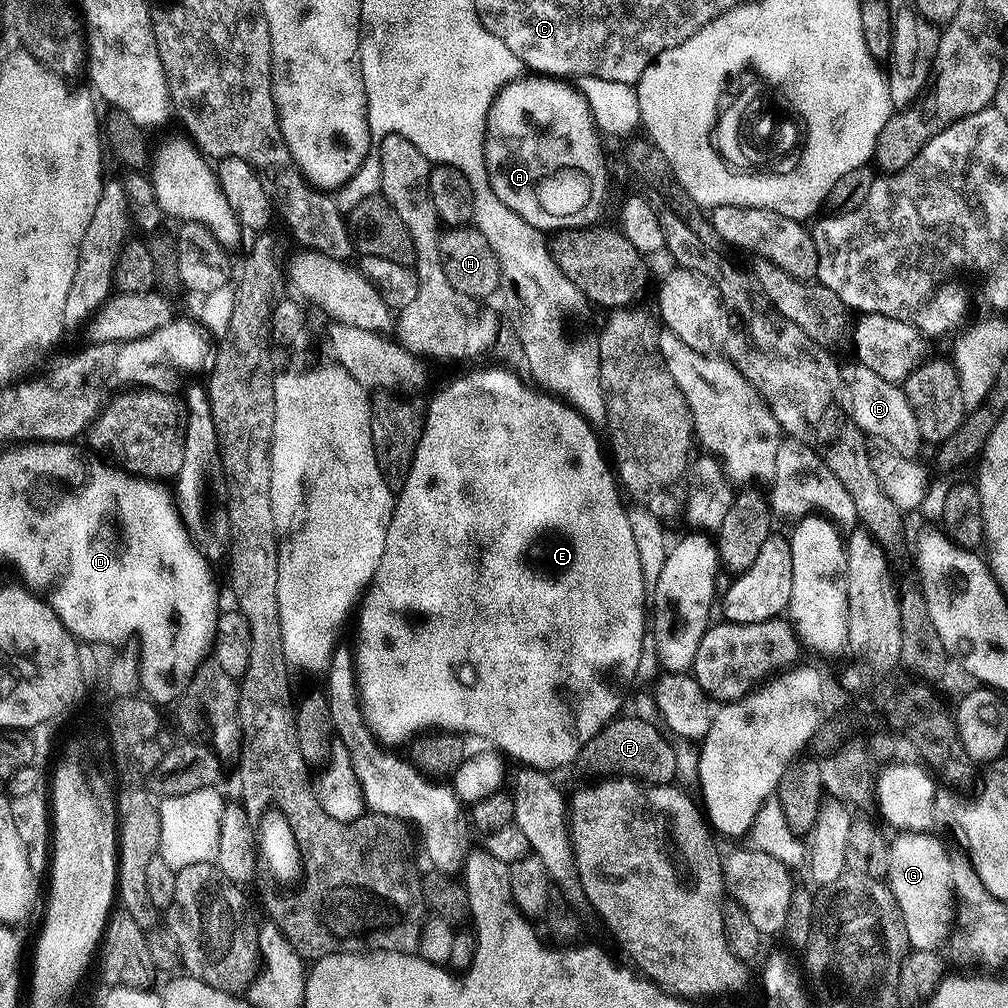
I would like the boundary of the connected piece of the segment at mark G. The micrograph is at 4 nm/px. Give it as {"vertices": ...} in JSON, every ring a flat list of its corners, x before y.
{"vertices":[[931,831,900,832,897,840,893,839,890,844,890,866,886,877,887,886,898,902,898,910,902,914,902,922,906,926,908,943,918,952,934,952,943,949,943,944,949,943,958,907,956,887,954,886,957,865,952,864,943,844,932,835]]}

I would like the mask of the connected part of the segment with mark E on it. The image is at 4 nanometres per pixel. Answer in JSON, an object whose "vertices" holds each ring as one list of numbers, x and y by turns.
{"vertices":[[476,368,476,369,474,369,474,370,473,370,473,372,468,372,468,373,466,373,466,374,465,374,465,376,460,376,460,377,458,377,458,378,457,378,457,380,452,380,452,381,450,381,450,382,449,382,449,384,448,384,448,385,446,385,446,386,445,386,445,388,444,388,444,389,442,389,442,390,441,390,441,392,440,392,440,393,438,393,438,394,437,394,437,396,436,396,436,397,434,397,434,398,433,398,433,400,432,400,432,401,430,401,430,402,429,402,429,404,428,404,428,408,427,408,427,404,426,404,426,415,425,415,425,418,424,418,424,433,423,433,423,434,422,434,422,438,421,438,421,439,420,439,420,441,419,441,419,442,418,442,418,450,417,450,417,451,416,451,416,453,415,453,415,454,414,454,414,462,413,462,413,463,412,463,412,465,411,465,411,466,410,466,410,474,409,474,409,475,408,475,408,477,407,477,407,478,406,478,406,482,405,482,405,483,404,483,404,487,403,487,403,488,401,488,401,489,399,489,399,492,398,492,398,495,397,495,397,496,396,496,396,508,395,508,395,510,393,510,393,512,392,512,392,517,391,517,391,518,390,518,390,526,389,526,389,527,388,527,388,533,387,533,387,534,386,534,386,546,385,546,385,547,384,547,384,553,383,553,383,554,382,554,382,558,381,558,381,559,380,559,380,565,379,565,379,567,377,567,377,568,376,568,376,570,375,570,375,572,374,572,374,573,373,573,373,575,372,575,372,580,371,580,371,583,370,583,370,584,368,584,368,586,367,586,367,588,366,588,366,591,365,591,365,592,364,592,364,593,363,593,363,596,362,596,362,603,361,603,361,604,360,604,360,605,359,605,359,608,360,608,360,607,361,607,361,608,360,608,360,625,358,625,358,626,357,626,357,628,356,628,356,644,355,644,355,643,354,643,354,667,355,667,355,669,356,669,356,686,357,686,357,689,358,689,358,695,359,695,359,697,360,697,360,707,361,707,361,708,363,708,363,710,364,710,364,721,366,721,366,723,367,723,367,724,368,724,368,728,369,728,369,730,370,730,370,731,371,731,371,732,372,732,372,734,373,734,373,736,375,736,375,737,376,737,376,739,377,739,377,740,379,740,379,741,380,741,380,743,381,743,381,744,383,744,383,745,385,745,385,746,400,746,400,745,396,745,396,744,404,744,404,743,405,743,405,744,404,744,404,745,407,745,407,744,408,744,408,743,409,743,409,741,411,741,411,740,412,740,412,739,413,739,413,737,415,737,415,736,416,736,416,735,417,735,417,734,420,734,420,733,423,733,423,732,424,732,424,731,425,731,425,730,443,730,443,731,445,731,445,732,450,732,450,733,453,733,453,734,467,734,467,735,468,735,468,736,469,736,469,737,471,737,471,736,470,736,470,735,472,735,472,736,481,736,481,738,482,738,482,739,484,739,484,740,489,740,489,742,490,742,490,743,492,743,492,744,489,744,489,745,491,745,491,747,492,747,492,748,493,748,493,749,496,749,496,750,499,750,499,751,500,751,500,752,501,752,501,753,503,753,503,755,504,755,504,756,505,756,505,757,508,757,508,758,511,758,511,756,513,756,513,758,514,758,514,759,516,759,516,760,521,760,521,761,520,761,520,762,519,762,519,763,520,763,520,764,521,764,521,765,524,765,524,766,527,766,527,767,530,767,530,768,538,768,538,769,541,769,541,770,549,770,549,769,548,769,548,768,560,768,560,767,562,767,562,766,563,766,563,764,568,764,568,763,570,763,570,762,571,762,571,760,572,760,572,763,573,763,573,761,575,761,575,760,576,760,576,759,577,759,577,757,579,757,579,754,580,754,580,752,581,752,581,751,582,751,582,750,583,750,583,748,584,748,584,747,586,747,586,745,588,745,588,743,589,743,589,742,591,742,591,741,592,741,592,740,593,740,593,738,595,738,595,737,596,737,596,736,597,736,597,735,598,735,598,733,599,733,599,732,601,732,601,730,603,730,603,729,604,729,604,728,605,728,605,727,606,727,606,725,608,725,608,724,609,724,609,723,610,723,610,722,611,722,611,721,612,721,612,720,615,720,615,719,617,719,617,717,619,717,619,716,620,716,620,715,621,715,621,712,622,712,622,709,620,709,620,707,622,707,622,706,623,706,623,704,624,704,624,695,626,695,626,694,627,694,627,692,628,692,628,687,630,687,630,686,631,686,631,684,634,684,634,681,635,681,635,680,636,680,636,671,637,671,637,670,638,670,638,658,642,658,642,642,643,642,643,641,644,641,644,639,646,639,646,583,645,583,645,581,644,581,644,578,643,578,643,572,642,572,642,565,641,565,641,563,640,563,640,562,639,562,639,556,638,556,638,548,637,548,637,546,635,546,635,544,634,544,634,535,633,535,633,531,632,531,632,530,631,530,631,526,630,526,630,518,629,518,629,517,628,517,628,511,629,511,629,509,628,509,628,508,627,508,627,507,626,507,626,505,625,505,625,506,624,506,624,504,623,504,623,502,622,502,622,501,620,501,620,496,621,496,621,497,622,497,622,488,621,488,621,485,620,485,620,484,619,484,619,483,618,483,618,477,617,477,617,475,616,475,616,473,615,473,615,471,614,471,614,468,613,468,613,465,612,465,612,464,611,464,611,463,610,463,610,460,609,460,609,457,608,457,608,456,607,456,607,455,606,455,606,448,605,448,605,445,604,445,604,448,603,448,603,446,602,446,602,445,600,445,600,440,599,440,599,438,598,438,598,437,596,437,596,434,598,434,598,432,597,432,597,429,596,429,596,428,595,428,595,427,593,427,593,426,592,426,592,425,590,425,590,424,588,424,588,422,587,422,587,420,586,420,586,418,584,418,584,417,583,417,583,415,582,415,582,414,581,414,581,413,580,413,580,412,579,412,579,410,578,410,578,409,576,409,576,408,574,408,574,407,572,407,572,406,571,406,571,405,570,405,570,403,568,403,568,402,565,402,565,401,564,401,564,400,563,400,563,399,561,399,561,397,560,397,560,396,558,396,558,395,553,395,553,394,549,394,549,393,548,393,548,392,547,392,547,391,544,391,544,390,541,390,541,389,540,389,540,388,539,388,539,387,536,387,536,386,531,386,531,387,532,387,532,388,527,388,527,386,526,386,526,385,524,385,524,384,523,384,523,382,522,382,522,381,520,381,520,376,519,376,519,374,518,374,518,373,516,373,516,372,511,372,511,370,510,370,510,369,508,369,508,368]]}

